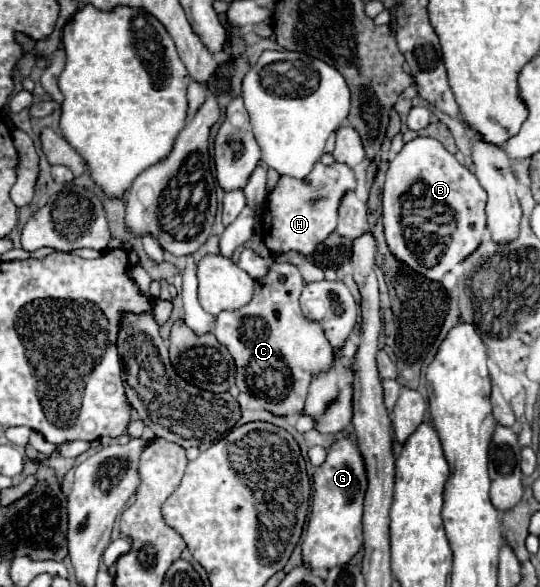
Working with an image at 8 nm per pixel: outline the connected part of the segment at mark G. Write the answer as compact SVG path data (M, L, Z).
M353 437L335 441L321 467L313 473L313 503L307 525L307 535L301 545L303 561L315 569L331 569L345 565L363 545L363 497L367 489L365 465Z

